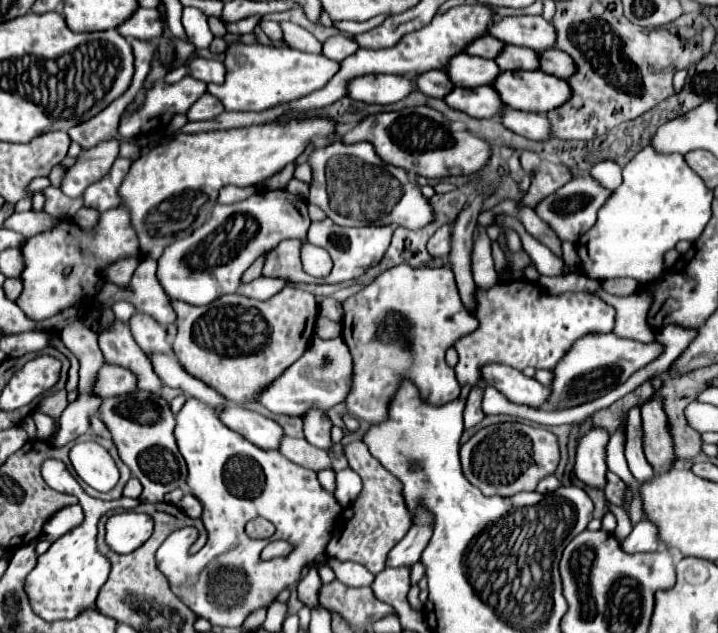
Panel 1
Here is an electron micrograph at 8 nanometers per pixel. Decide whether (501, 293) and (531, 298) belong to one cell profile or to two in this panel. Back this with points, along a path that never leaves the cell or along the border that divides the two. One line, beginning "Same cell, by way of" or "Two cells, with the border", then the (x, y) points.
Same cell, by way of (515, 304)

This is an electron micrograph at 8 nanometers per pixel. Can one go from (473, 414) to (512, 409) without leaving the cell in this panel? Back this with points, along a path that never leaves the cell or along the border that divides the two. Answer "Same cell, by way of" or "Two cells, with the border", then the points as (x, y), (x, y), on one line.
Two cells, with the border (485, 415), (481, 407), (481, 399), (483, 387), (486, 387), (487, 385)

